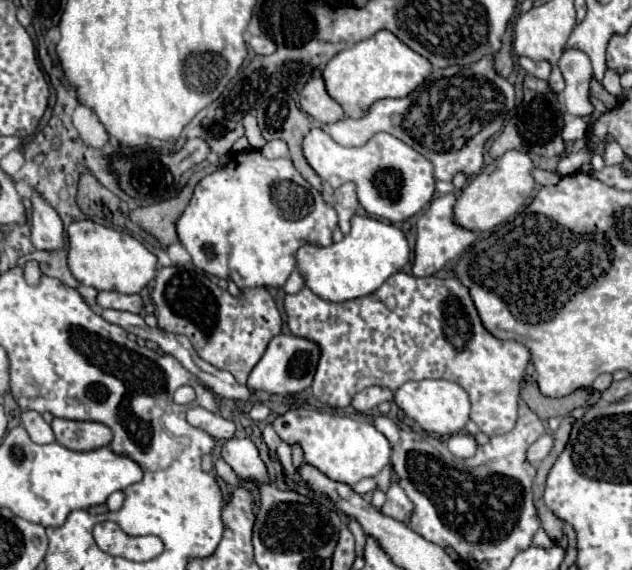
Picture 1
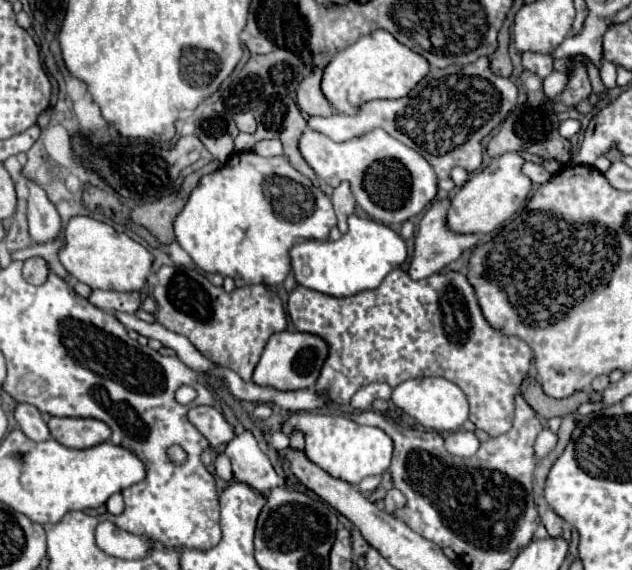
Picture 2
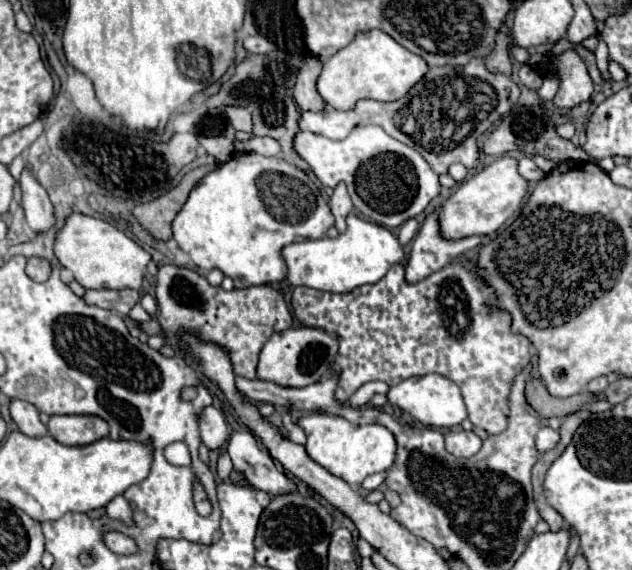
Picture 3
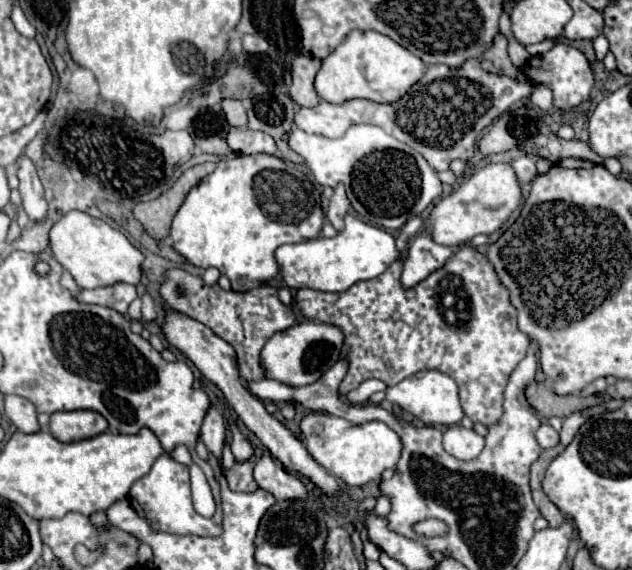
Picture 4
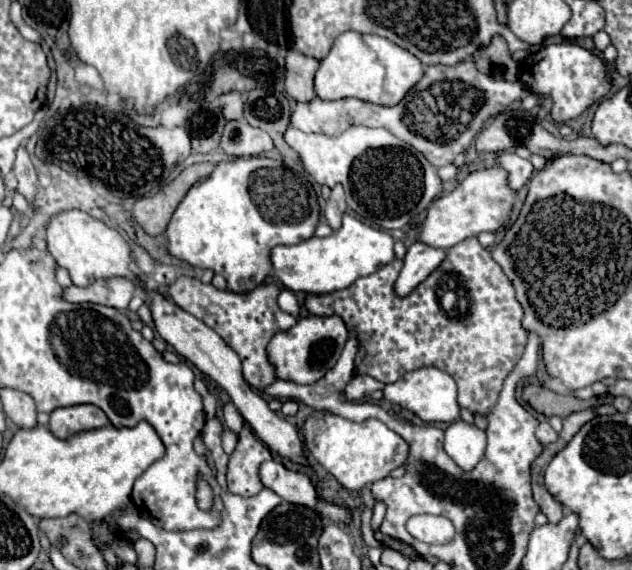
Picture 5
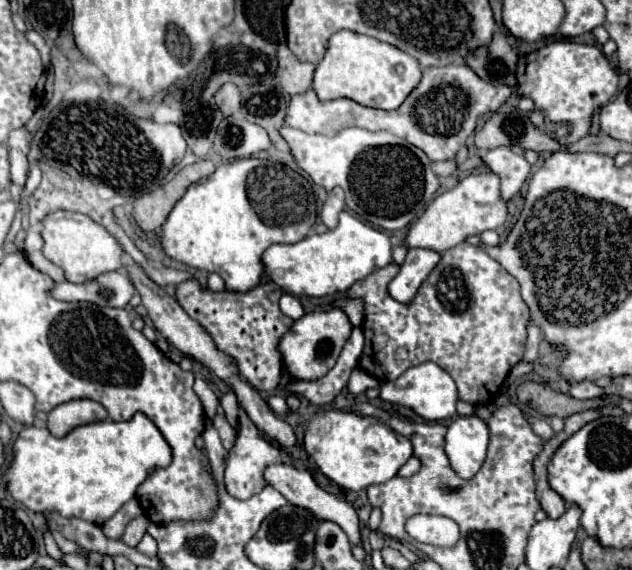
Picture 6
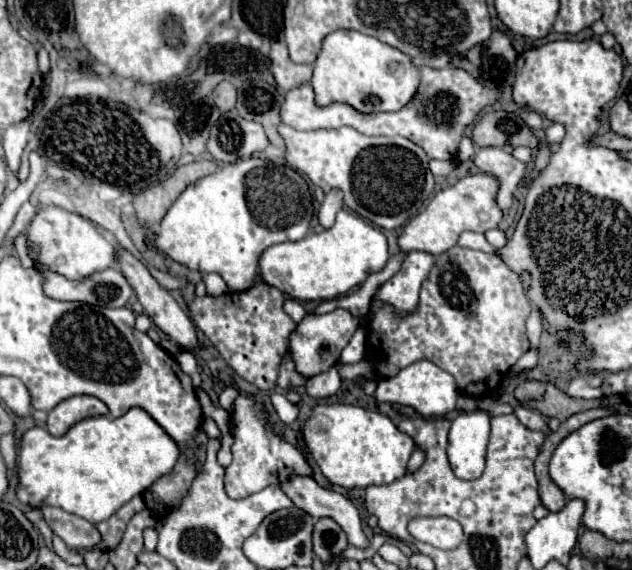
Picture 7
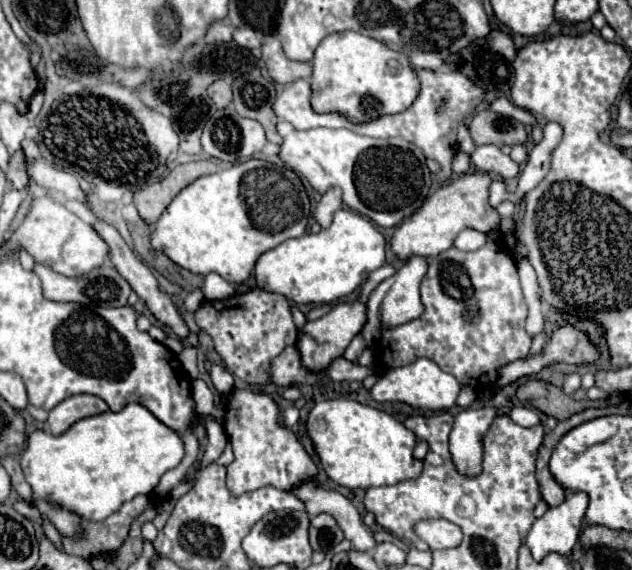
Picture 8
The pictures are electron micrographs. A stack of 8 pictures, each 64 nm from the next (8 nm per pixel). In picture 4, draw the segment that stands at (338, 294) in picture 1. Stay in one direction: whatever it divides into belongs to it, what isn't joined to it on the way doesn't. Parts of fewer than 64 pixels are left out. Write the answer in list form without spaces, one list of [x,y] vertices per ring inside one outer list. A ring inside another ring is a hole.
[[[350,214],[346,216],[346,228],[334,238],[312,238],[298,244],[286,244],[276,250],[280,276],[290,288],[312,288],[320,292],[344,292],[354,282],[376,278],[398,256],[394,238],[386,230],[364,224]]]

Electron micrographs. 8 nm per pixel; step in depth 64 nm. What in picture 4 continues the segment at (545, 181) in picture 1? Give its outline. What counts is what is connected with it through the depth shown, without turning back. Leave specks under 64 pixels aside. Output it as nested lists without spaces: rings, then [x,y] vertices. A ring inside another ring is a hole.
[[[528,156],[514,158],[510,164],[512,164],[512,168],[514,168],[514,172],[516,172],[516,178],[518,178],[518,182],[520,182],[522,186],[528,184],[528,182],[532,182],[532,178],[538,174],[534,162],[532,162]]]

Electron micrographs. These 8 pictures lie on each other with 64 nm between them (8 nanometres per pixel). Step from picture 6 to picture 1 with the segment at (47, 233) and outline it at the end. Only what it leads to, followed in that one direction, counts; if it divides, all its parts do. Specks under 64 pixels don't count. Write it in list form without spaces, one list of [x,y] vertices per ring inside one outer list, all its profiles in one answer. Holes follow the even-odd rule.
[[[76,220],[68,226],[68,268],[80,284],[122,294],[138,294],[156,276],[156,256],[136,238],[92,220]]]

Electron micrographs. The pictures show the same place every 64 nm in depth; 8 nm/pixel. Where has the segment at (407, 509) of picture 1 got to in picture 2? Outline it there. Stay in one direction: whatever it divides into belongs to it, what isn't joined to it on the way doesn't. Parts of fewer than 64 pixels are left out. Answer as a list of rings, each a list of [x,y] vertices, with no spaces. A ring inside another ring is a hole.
[[[392,488],[392,490],[388,490],[388,492],[386,492],[384,502],[386,502],[386,512],[390,512],[390,514],[392,514],[396,508],[402,508],[402,506],[406,504],[406,498],[404,498],[404,494],[402,494],[400,490]]]

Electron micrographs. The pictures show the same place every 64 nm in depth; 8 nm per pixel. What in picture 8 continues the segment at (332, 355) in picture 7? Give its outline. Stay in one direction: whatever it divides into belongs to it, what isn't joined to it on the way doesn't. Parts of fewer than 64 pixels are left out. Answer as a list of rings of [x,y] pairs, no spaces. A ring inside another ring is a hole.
[[[360,300],[338,302],[322,318],[318,318],[314,322],[306,322],[306,326],[302,328],[302,338],[296,344],[298,350],[300,350],[300,354],[302,354],[304,368],[314,370],[314,372],[326,368],[332,360],[336,360],[338,356],[344,354],[344,350],[348,348],[348,344],[352,342],[352,338],[356,334],[360,334],[360,330],[362,330],[364,324],[366,324],[366,304],[360,302]]]

